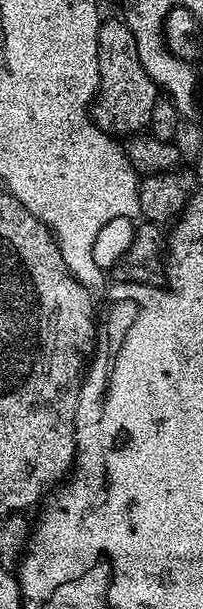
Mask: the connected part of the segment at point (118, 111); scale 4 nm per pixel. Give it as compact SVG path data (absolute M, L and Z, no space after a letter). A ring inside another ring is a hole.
M103 21L98 30L98 67L100 80L92 103L94 123L111 136L134 136L145 131L149 127L152 108L158 103L160 91L148 72L144 72L144 64L140 64L140 52L136 52L136 36L132 36L125 21Z

